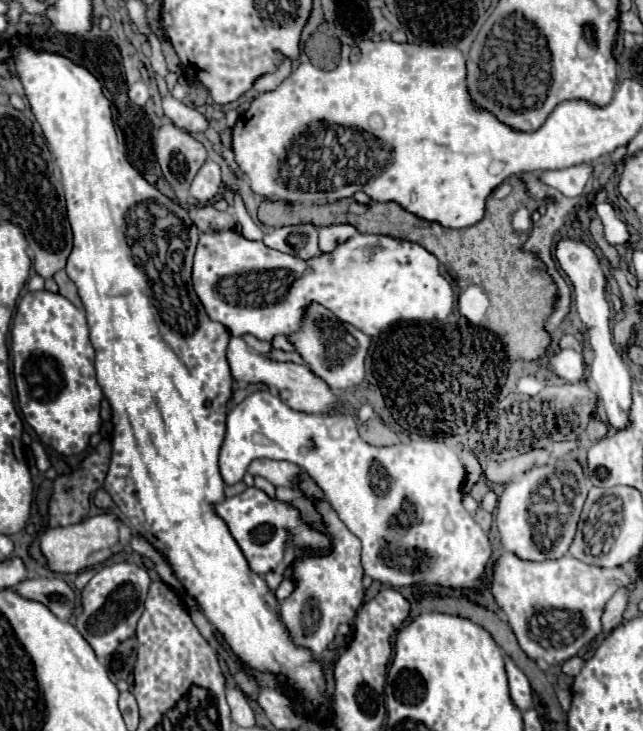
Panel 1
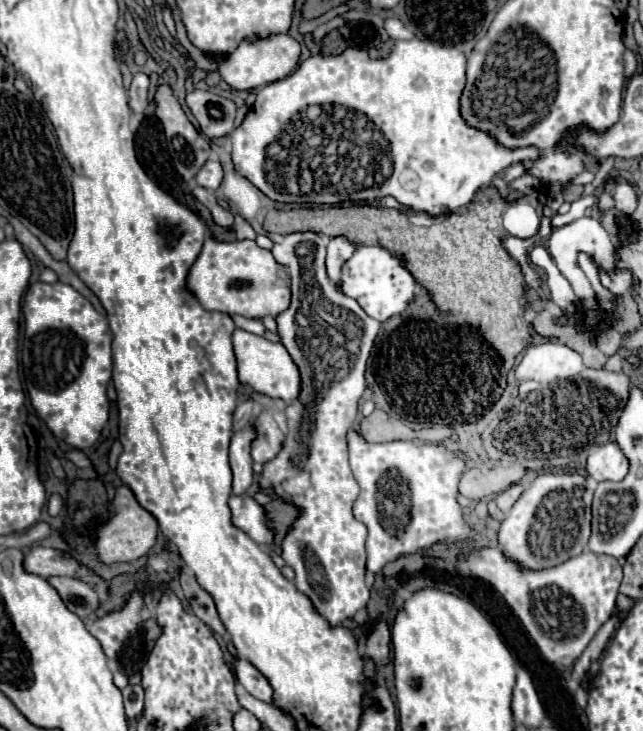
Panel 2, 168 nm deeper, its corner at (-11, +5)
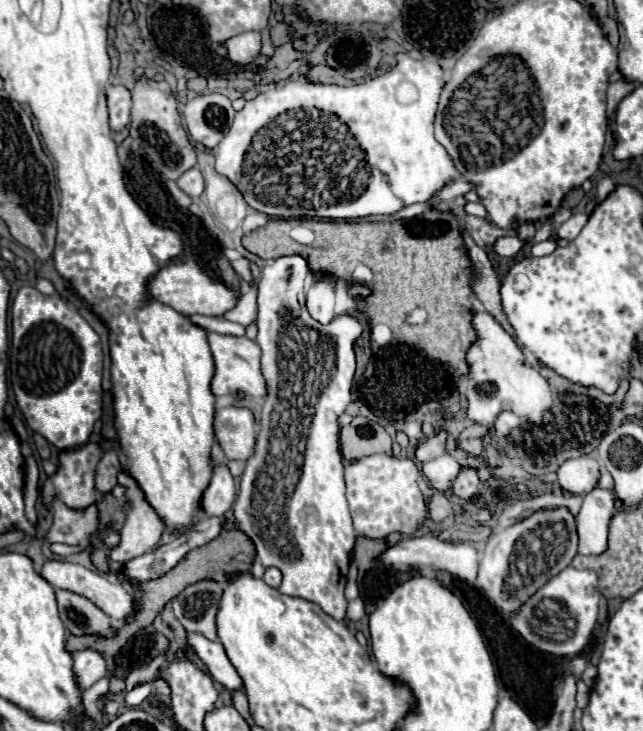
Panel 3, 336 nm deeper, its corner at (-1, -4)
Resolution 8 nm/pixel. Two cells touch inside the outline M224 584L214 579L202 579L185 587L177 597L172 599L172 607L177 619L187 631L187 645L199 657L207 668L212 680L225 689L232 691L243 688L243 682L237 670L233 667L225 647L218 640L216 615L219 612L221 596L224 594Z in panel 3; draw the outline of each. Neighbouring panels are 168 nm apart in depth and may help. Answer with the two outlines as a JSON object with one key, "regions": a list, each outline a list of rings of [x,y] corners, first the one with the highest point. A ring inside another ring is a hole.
{"regions":[[[[202,579],[185,587],[172,599],[177,619],[187,632],[201,632],[207,639],[218,640],[216,615],[219,612],[224,584]]],[[[187,632],[187,645],[207,668],[212,680],[225,689],[232,691],[243,688],[243,682],[233,667],[225,647],[219,640],[207,639],[201,632]]]]}

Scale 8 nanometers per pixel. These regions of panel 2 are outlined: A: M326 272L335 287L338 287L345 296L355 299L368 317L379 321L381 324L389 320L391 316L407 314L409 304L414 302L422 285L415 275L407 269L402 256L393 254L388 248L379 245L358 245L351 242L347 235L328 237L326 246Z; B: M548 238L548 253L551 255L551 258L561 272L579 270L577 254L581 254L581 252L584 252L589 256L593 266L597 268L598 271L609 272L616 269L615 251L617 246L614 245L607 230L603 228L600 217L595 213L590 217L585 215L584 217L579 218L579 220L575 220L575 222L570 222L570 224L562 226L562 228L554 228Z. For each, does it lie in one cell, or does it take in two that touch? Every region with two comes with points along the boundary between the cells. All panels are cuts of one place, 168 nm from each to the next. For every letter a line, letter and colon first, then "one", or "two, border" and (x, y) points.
A: two, border (358, 245), (340, 268), (339, 287)
B: one

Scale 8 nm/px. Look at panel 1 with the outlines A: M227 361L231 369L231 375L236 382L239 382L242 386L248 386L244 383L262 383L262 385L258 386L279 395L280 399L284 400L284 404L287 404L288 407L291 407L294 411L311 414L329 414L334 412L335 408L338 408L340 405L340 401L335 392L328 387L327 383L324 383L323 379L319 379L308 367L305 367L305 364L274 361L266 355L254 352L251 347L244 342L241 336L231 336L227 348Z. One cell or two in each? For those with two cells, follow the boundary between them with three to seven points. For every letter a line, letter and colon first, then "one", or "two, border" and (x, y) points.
A: one

